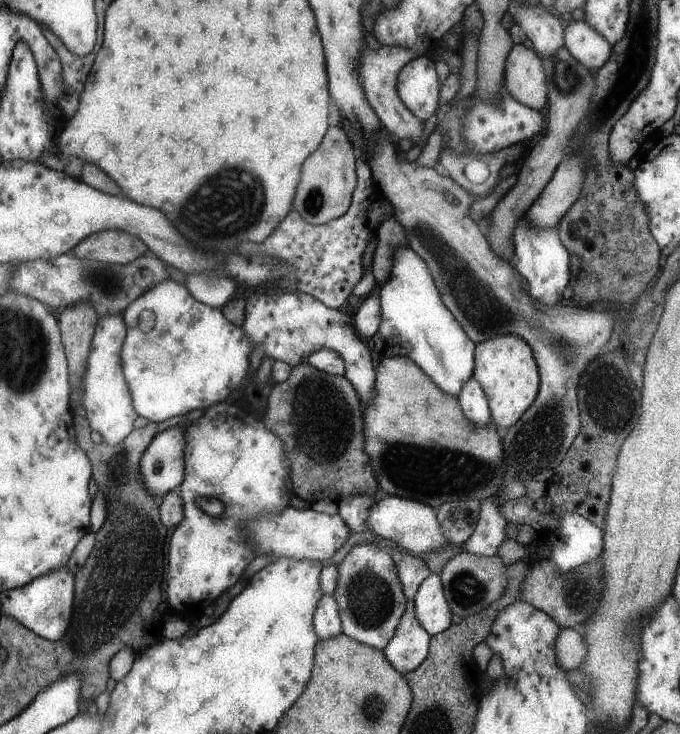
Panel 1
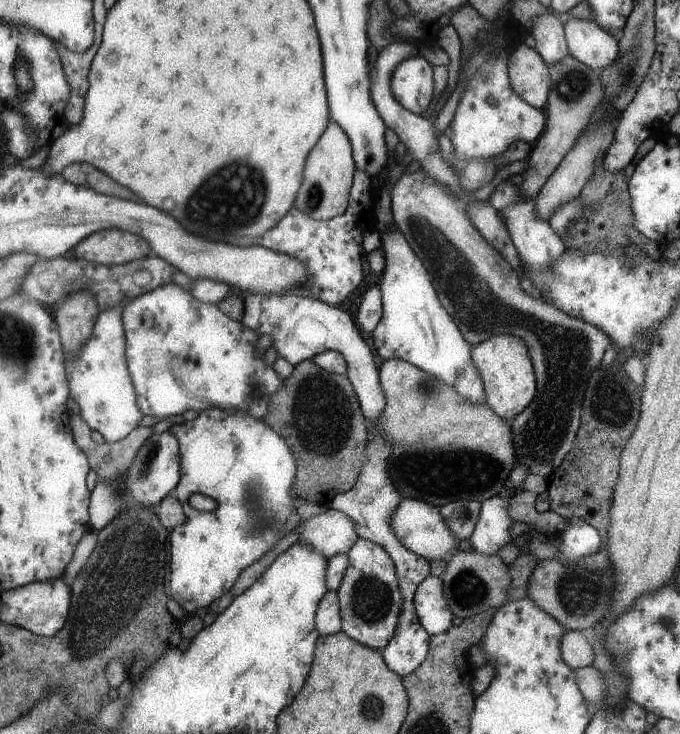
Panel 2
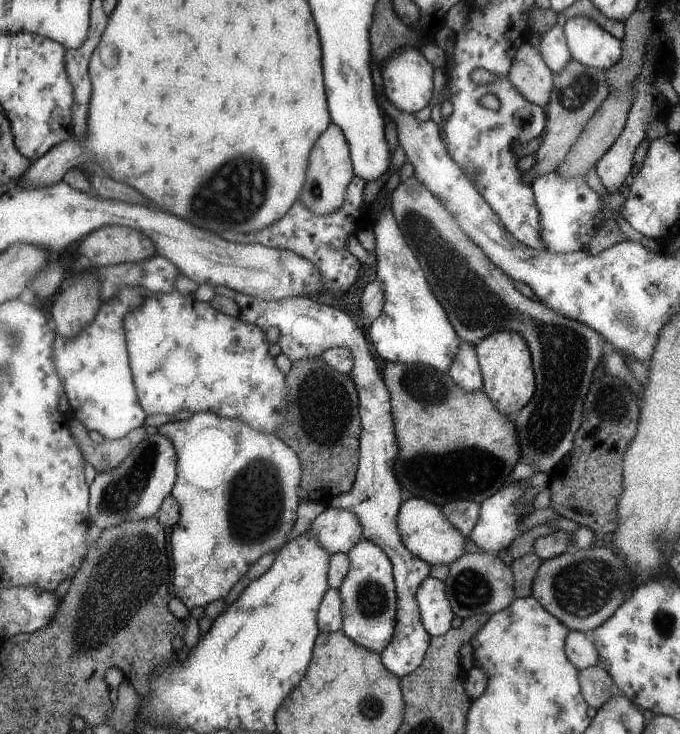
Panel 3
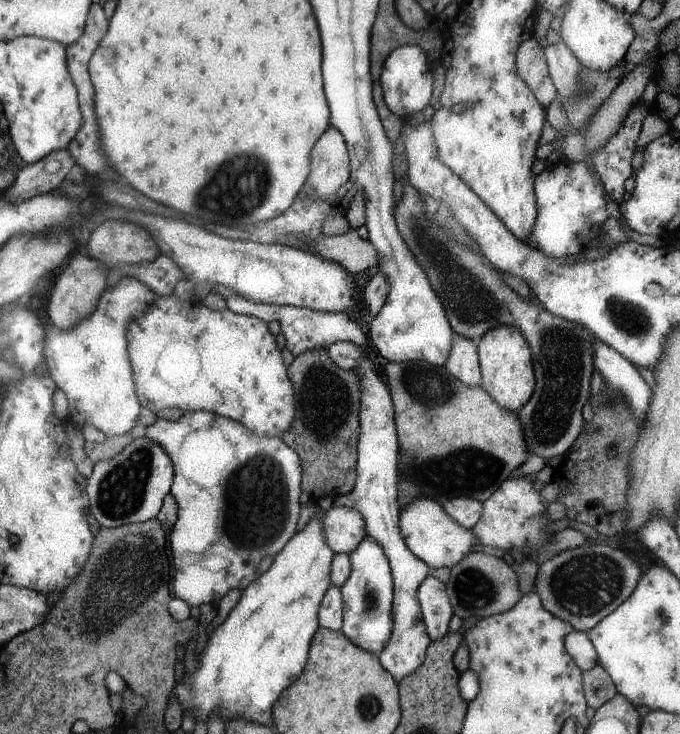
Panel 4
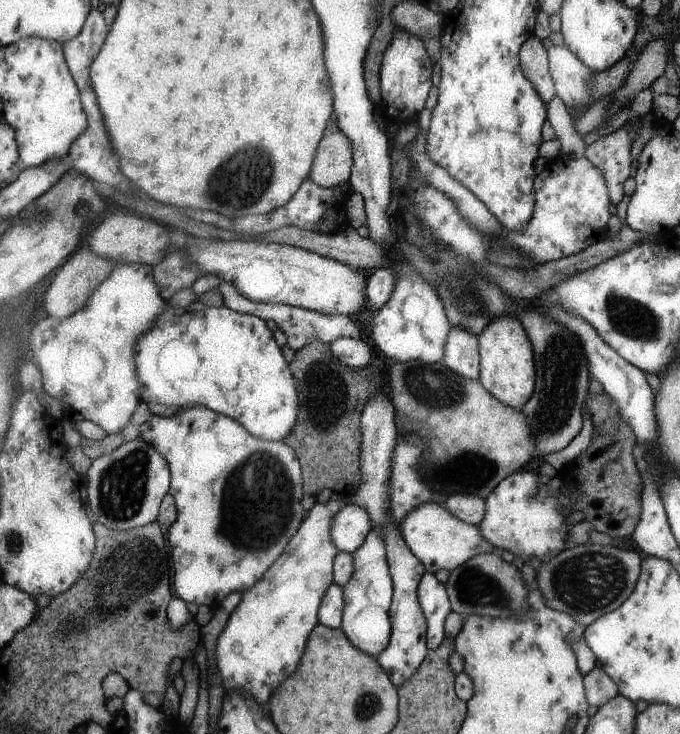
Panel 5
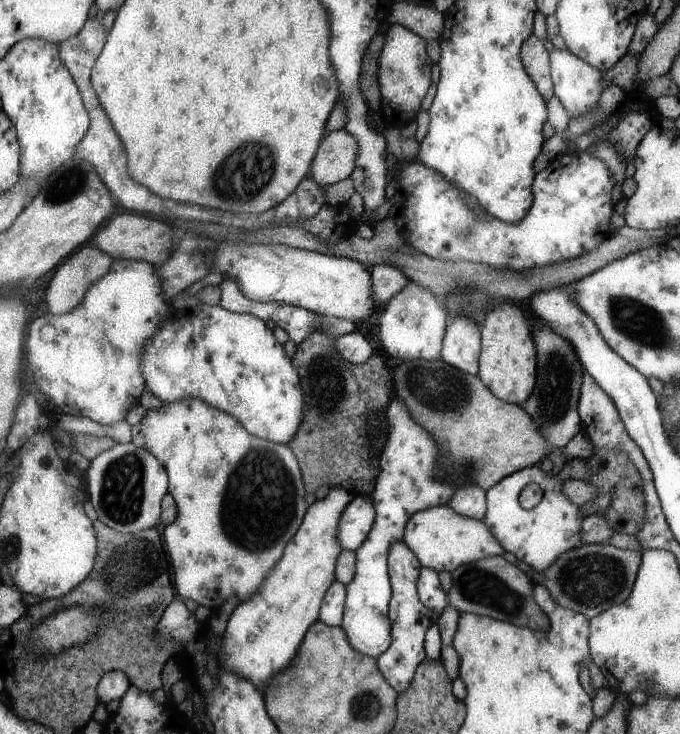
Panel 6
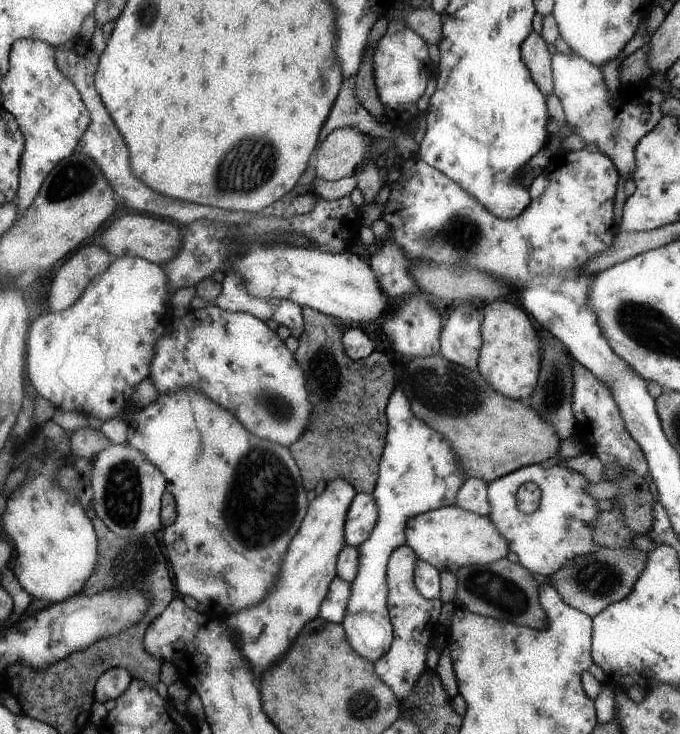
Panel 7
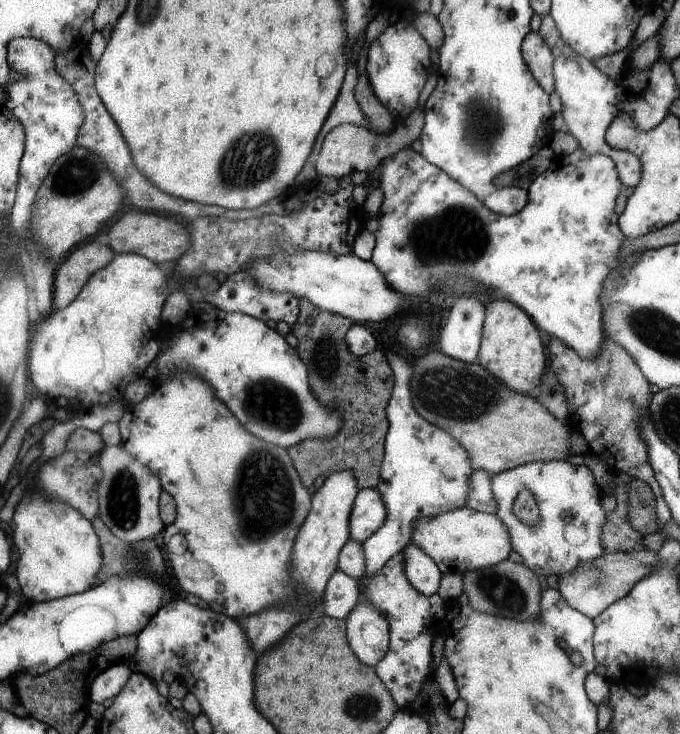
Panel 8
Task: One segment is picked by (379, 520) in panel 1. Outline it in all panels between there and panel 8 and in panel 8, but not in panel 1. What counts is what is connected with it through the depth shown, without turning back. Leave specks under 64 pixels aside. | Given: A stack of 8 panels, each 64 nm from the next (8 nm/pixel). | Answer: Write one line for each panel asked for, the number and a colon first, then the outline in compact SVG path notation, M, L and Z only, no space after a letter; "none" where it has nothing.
2: M403 498L395 512L389 516L391 528L395 538L401 542L401 546L405 546L407 550L411 550L413 554L429 560L429 562L449 562L459 550L457 550L457 538L451 534L451 530L445 526L445 520L439 514L439 508L423 502L423 500L413 500L413 498Z
3: M405 498L399 512L397 512L397 524L399 524L399 538L403 546L417 558L425 560L429 566L441 564L441 566L451 566L457 558L465 554L465 536L443 516L441 508L425 498Z
4: M415 498L411 504L401 508L399 514L399 528L403 542L407 548L417 556L421 562L429 566L429 572L435 568L453 568L457 562L461 562L465 556L471 554L471 548L477 544L475 532L471 528L459 526L439 502L429 498Z
5: M439 502L421 504L413 508L407 516L401 516L399 530L401 530L401 538L405 538L405 544L411 548L411 554L419 558L419 562L425 566L425 572L431 572L431 574L435 574L437 570L451 572L459 564L471 560L473 556L489 554L493 550L493 544L489 544L481 536L479 526L457 520L457 516L453 516Z
6: M429 506L409 516L403 528L403 544L417 558L421 568L431 568L439 572L453 572L457 566L475 562L487 556L503 556L503 548L491 538L489 530L483 526L483 520L471 520L455 514L447 506Z
7: M443 506L437 510L429 510L417 514L407 520L405 526L405 546L415 554L419 562L431 564L437 572L451 572L459 570L461 566L475 566L475 564L489 564L499 558L507 558L509 550L495 526L491 526L487 516L469 514L457 506Z
8: M467 506L437 514L433 518L419 518L417 522L413 522L413 534L409 544L419 546L421 552L425 552L441 568L441 574L451 572L461 578L465 572L471 570L497 566L499 562L507 560L509 552L513 550L509 532L495 514L481 514Z

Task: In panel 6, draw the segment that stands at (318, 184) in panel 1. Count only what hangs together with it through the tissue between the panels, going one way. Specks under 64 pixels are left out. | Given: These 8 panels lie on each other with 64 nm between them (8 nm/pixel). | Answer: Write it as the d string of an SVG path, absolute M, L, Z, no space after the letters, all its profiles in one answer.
M333 130L323 136L311 162L311 180L315 184L333 186L351 176L357 156L357 142L345 130Z

